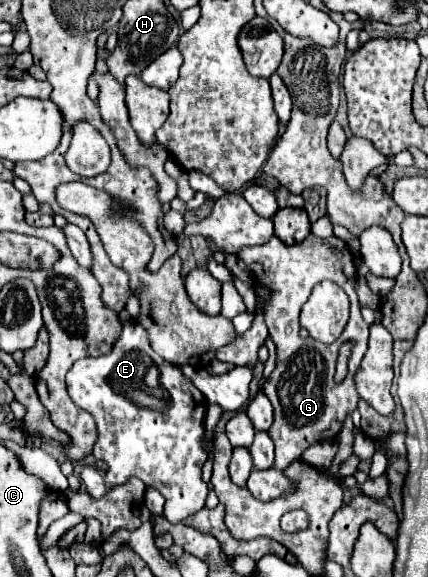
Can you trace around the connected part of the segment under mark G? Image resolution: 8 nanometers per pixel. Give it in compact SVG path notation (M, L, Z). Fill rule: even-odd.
M308 235L302 243L296 245L284 245L278 237L272 237L264 245L242 247L242 251L238 251L238 257L254 273L256 285L266 285L272 291L264 317L266 317L270 337L276 343L278 355L276 355L276 367L268 377L268 381L264 383L264 395L270 399L274 407L274 423L268 431L276 445L274 467L278 471L284 471L290 463L300 461L302 453L310 445L328 437L336 437L342 429L346 415L356 411L358 393L354 389L354 375L346 375L342 383L336 383L334 379L340 347L352 341L354 349L350 359L354 359L356 355L360 363L368 345L368 325L360 315L360 303L354 289L356 263L350 247L342 239L338 237L320 239L316 235ZM324 279L340 285L350 297L350 319L340 339L334 341L332 345L324 345L310 339L302 341L298 335L300 309L310 297L314 285Z

